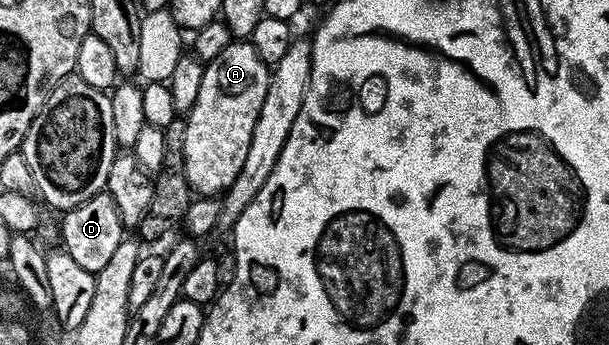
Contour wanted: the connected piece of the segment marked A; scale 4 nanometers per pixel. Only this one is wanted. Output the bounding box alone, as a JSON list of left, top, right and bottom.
[184,41,270,197]

